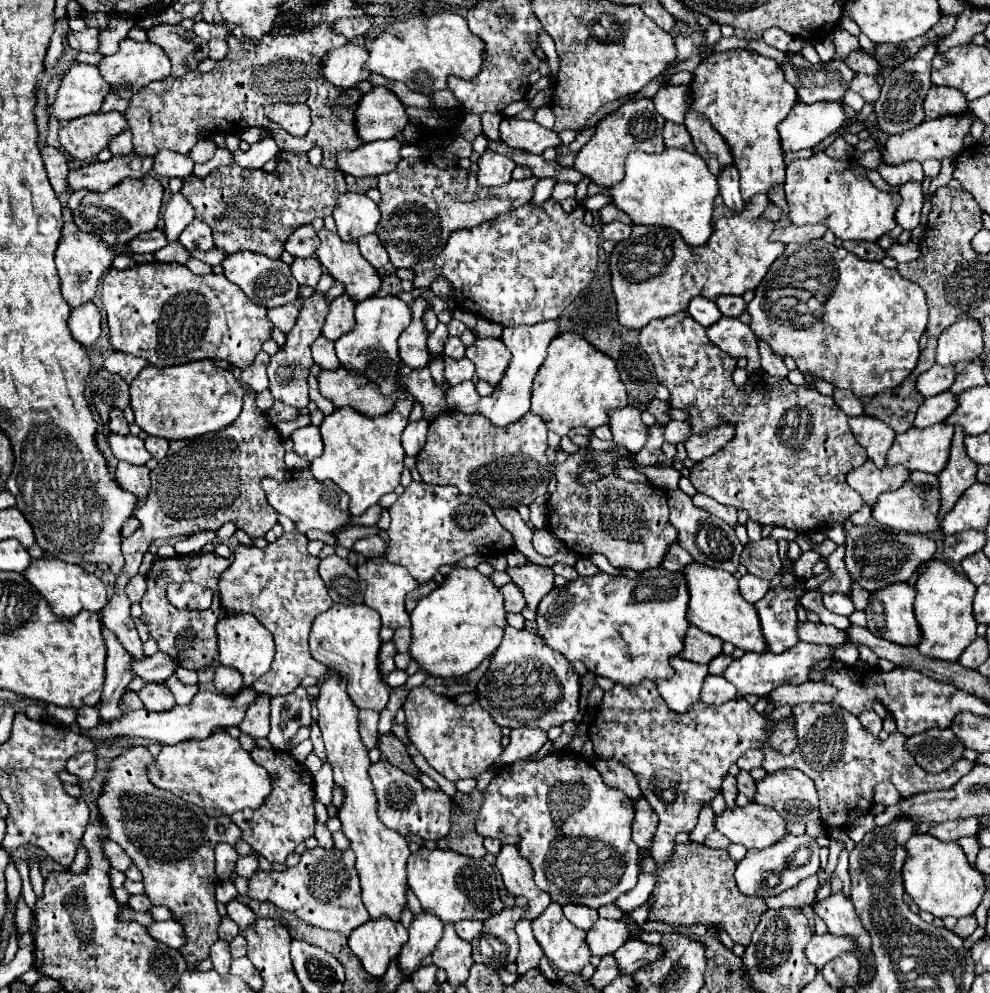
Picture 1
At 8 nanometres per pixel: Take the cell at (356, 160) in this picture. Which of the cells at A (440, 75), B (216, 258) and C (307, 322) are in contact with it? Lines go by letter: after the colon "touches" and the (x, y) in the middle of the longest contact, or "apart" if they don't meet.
A: apart
B: apart
C: apart

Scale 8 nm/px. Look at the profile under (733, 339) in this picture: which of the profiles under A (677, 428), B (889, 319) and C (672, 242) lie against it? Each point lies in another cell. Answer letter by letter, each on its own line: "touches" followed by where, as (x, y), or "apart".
A: apart
B: touches (752, 332)
C: apart

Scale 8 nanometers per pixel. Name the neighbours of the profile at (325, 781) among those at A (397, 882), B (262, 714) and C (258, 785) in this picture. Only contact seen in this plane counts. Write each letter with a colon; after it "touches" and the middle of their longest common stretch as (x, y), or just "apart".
A: touches (331, 771)
B: apart
C: apart

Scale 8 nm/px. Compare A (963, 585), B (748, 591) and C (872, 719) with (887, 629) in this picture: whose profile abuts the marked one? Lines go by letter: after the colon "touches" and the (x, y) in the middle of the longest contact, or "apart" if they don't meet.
A: touches (915, 616)
B: apart
C: apart

